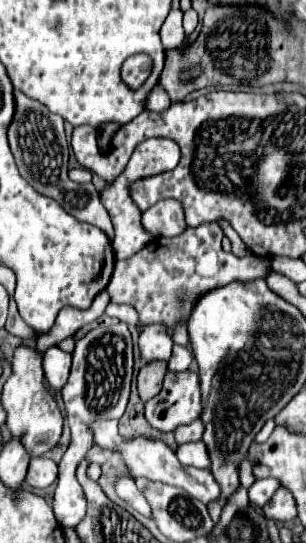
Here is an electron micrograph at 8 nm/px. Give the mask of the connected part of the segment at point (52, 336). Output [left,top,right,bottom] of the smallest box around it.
[37,290,109,354]

